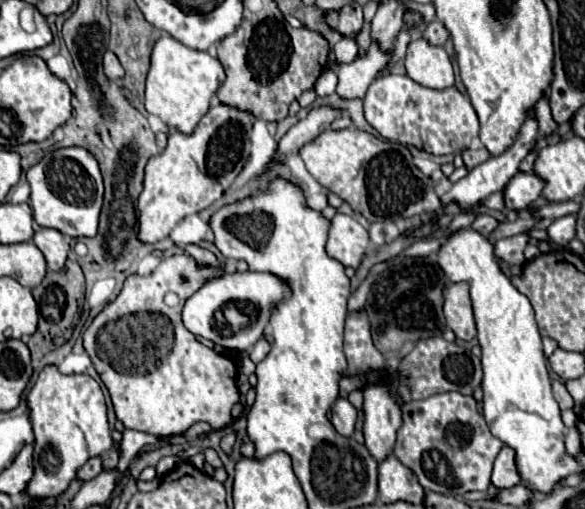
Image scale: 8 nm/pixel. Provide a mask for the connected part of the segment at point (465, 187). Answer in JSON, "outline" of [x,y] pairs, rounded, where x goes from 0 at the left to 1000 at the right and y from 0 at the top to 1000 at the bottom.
{"outline":[[[908,226],[908,230],[897,238],[897,246],[891,250],[891,261],[887,261],[884,277],[880,277],[863,301],[856,301],[853,308],[836,308],[829,320],[822,320],[819,328],[812,328],[809,336],[802,336],[798,348],[791,348],[788,356],[781,356],[781,360],[771,367],[771,375],[764,375],[764,379],[754,387],[754,399],[764,403],[764,399],[774,395],[774,399],[781,399],[785,407],[805,407],[805,403],[826,395],[832,383],[839,383],[839,379],[846,379],[846,375],[860,375],[863,363],[870,360],[870,352],[884,340],[884,328],[887,328],[891,312],[894,312],[918,281],[921,281],[918,238],[915,238],[915,230]]]}

